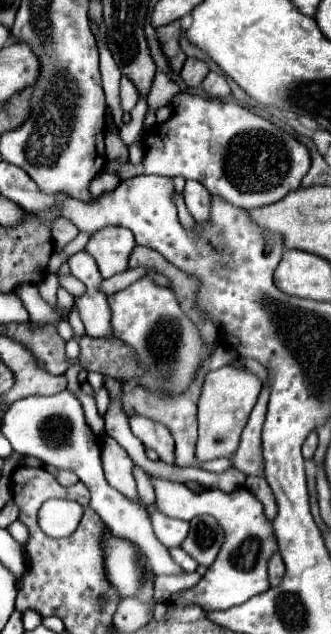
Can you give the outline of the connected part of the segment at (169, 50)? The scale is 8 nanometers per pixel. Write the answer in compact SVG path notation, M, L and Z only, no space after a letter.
M180 20L172 22L172 24L166 24L166 26L160 26L158 30L158 40L160 40L160 46L166 54L166 58L170 60L170 66L174 72L180 72L182 70L182 64L186 60L186 54L182 52L180 48L180 34L182 34L182 26L180 26Z

